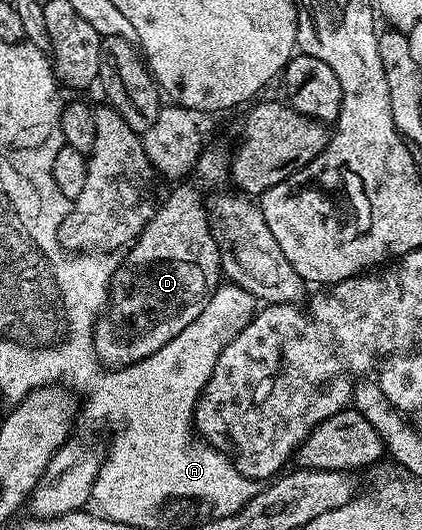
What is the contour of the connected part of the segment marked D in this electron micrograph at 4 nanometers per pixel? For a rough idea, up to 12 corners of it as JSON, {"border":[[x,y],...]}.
{"border":[[194,188],[155,207],[94,325],[106,366],[196,322],[223,275]]}

